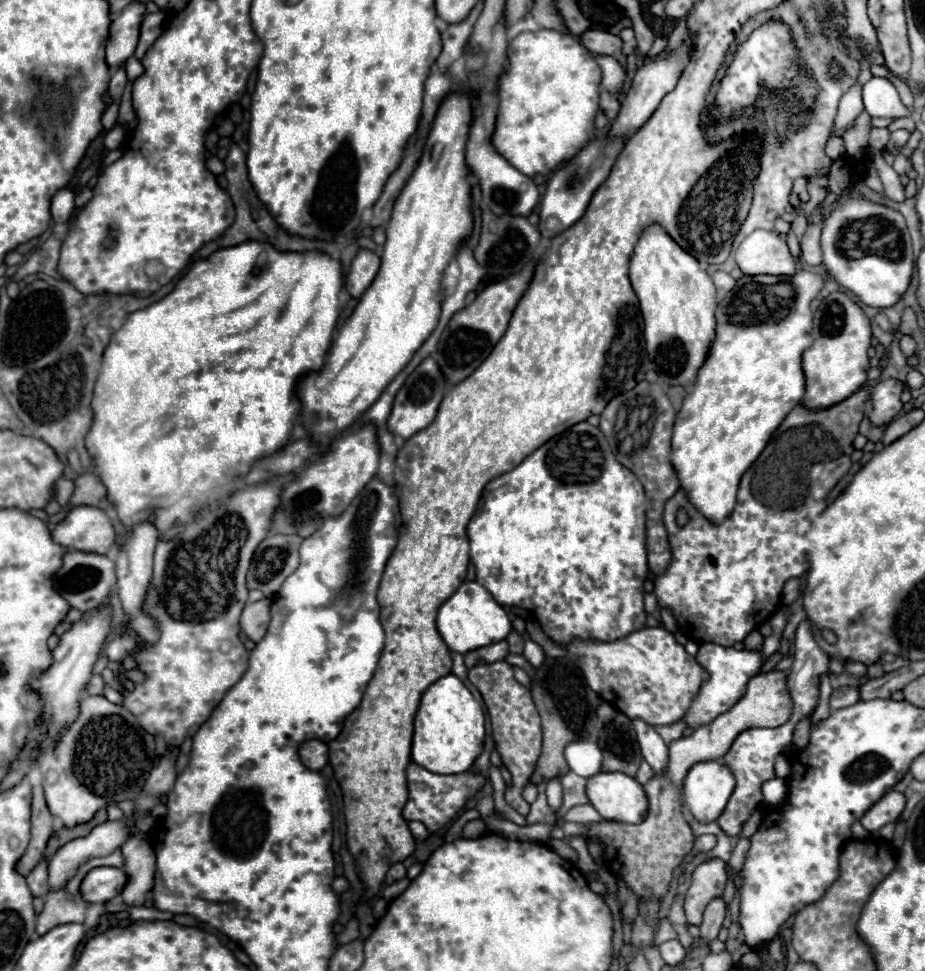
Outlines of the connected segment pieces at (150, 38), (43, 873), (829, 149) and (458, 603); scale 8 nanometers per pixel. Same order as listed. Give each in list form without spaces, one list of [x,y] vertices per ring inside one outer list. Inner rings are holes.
[[[156,12],[156,14],[146,14],[144,20],[142,20],[142,26],[140,26],[140,40],[138,40],[138,46],[136,46],[136,58],[142,60],[142,56],[146,54],[146,50],[154,44],[154,40],[162,34],[164,30],[164,20],[166,20],[166,14],[164,12]]]
[[[42,858],[34,866],[34,870],[28,874],[26,882],[32,890],[32,896],[40,896],[40,898],[46,896],[46,892],[48,892],[48,860],[46,858]]]
[[[830,134],[828,142],[826,142],[826,154],[828,154],[832,160],[836,160],[836,158],[842,158],[842,156],[844,156],[844,142],[842,142],[842,138],[840,138],[840,136]]]
[[[478,582],[460,584],[460,588],[438,608],[436,626],[438,626],[440,636],[448,644],[448,648],[454,652],[460,652],[460,654],[488,646],[492,642],[500,642],[512,630],[512,624],[510,624],[504,608]]]

